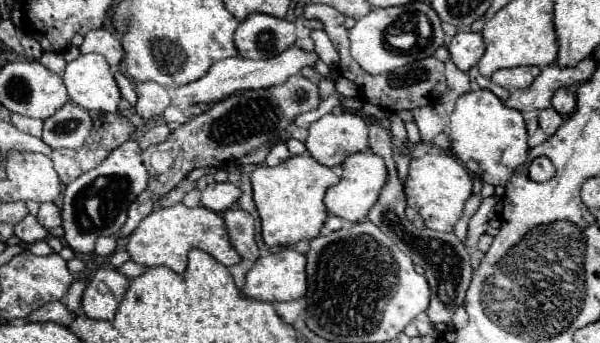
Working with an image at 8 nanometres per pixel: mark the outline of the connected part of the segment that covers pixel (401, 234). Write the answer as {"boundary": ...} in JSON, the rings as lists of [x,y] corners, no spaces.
{"boundary":[[[379,123],[369,125],[369,149],[385,159],[385,165],[389,169],[389,179],[377,199],[377,203],[369,211],[369,221],[375,223],[391,241],[407,253],[413,263],[419,263],[425,269],[425,277],[431,287],[431,305],[427,309],[427,315],[431,323],[447,325],[451,323],[451,317],[455,309],[463,303],[463,297],[467,293],[467,287],[471,283],[471,263],[469,263],[469,253],[465,251],[463,243],[453,235],[453,233],[439,233],[433,229],[417,229],[407,217],[405,217],[405,193],[403,185],[397,179],[397,171],[393,165],[393,147],[391,147],[391,137],[389,131],[383,129]]]}

